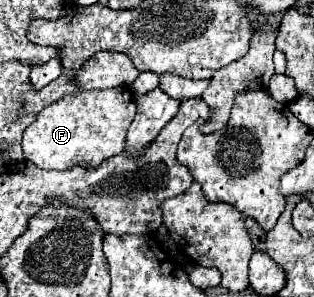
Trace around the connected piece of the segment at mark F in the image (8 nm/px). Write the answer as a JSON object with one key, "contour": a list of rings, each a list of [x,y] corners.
{"contour":[[[129,88],[87,90],[77,96],[63,96],[27,126],[23,134],[23,154],[45,170],[69,170],[73,166],[97,166],[125,148],[127,128],[137,112],[137,104]]]}

